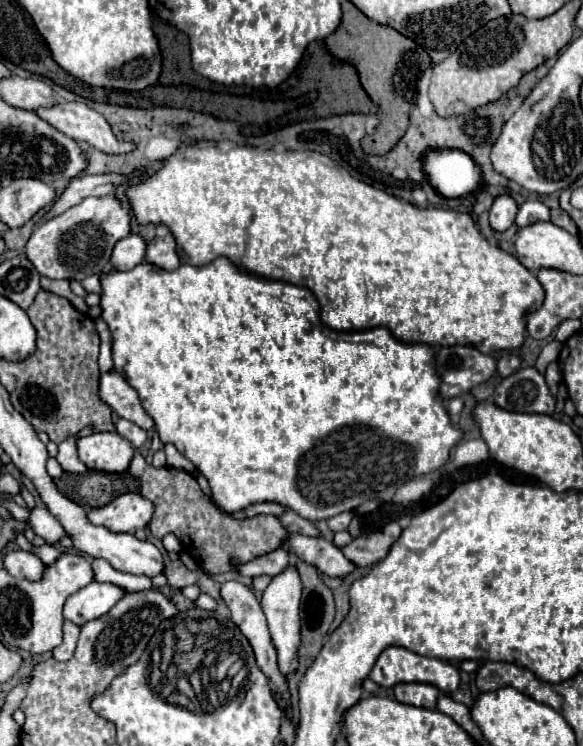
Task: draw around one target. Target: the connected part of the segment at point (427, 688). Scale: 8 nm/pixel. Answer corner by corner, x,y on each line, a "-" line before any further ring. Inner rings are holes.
400,683
400,685
394,687
394,695
400,703
408,703
408,705
414,705
414,707
424,707
424,709
434,709
440,693
432,685

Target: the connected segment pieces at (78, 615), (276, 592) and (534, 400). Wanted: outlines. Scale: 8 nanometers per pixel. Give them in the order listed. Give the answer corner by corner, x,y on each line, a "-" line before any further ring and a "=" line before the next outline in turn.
92,581
78,593
70,595
64,605
64,619
82,627
84,623
106,615
120,599
124,591
112,583
=
290,563
280,575
274,575
268,583
264,595
262,595
262,609
268,619
268,629
272,635
272,643
278,651
278,663
280,671
284,675
290,675
298,667
298,647
300,647
300,575
294,563
=
534,367
520,369
496,387
494,403
512,413
554,413
554,395
550,393
544,375
540,375

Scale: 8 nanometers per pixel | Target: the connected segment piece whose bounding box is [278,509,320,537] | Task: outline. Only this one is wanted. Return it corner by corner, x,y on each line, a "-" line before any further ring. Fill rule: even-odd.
284,511
282,515
278,515
278,519
284,523
284,529
288,533
300,533
300,535
310,535
310,537
320,537
320,531
316,529
314,523
302,519
300,515
296,515
294,511

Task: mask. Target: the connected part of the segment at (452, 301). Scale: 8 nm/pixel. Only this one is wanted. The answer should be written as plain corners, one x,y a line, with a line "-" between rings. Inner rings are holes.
188,145
184,151
176,151
174,155
166,157
158,171
154,171
152,175
146,175
142,181
130,185
126,189
126,197
130,201
136,221
140,225
162,223
172,231
172,235
176,239
176,251
178,251
182,263
202,267
224,255
238,269
242,269
250,275
272,279
272,281
284,281
284,283
292,283
292,285
304,285
322,303
322,323
336,331
350,331
350,329
360,331
360,329
372,329
372,327
386,327
402,343
426,343
426,345
434,345
434,347
472,345
484,353
494,353
494,351
502,351
502,349
512,351
512,349
520,349
524,343
526,313
538,309
544,301
544,289
538,283
538,279
516,257
502,251
500,247
490,245
480,235
480,231
476,229
476,225
468,213
446,211
440,207
422,209
408,201
396,199
380,189
374,189
372,185
366,185
366,183
354,179
334,159
330,159
322,153
316,153
316,151
276,153
276,151
258,151
258,149
246,149
246,147
234,147
230,151
222,151
218,147
198,149
196,145

